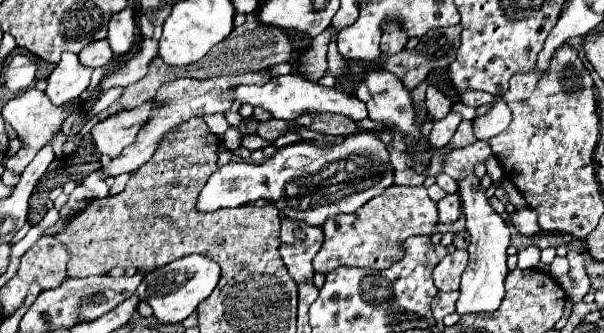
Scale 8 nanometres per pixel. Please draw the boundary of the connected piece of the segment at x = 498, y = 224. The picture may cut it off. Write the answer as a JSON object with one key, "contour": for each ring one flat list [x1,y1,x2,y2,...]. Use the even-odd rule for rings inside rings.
{"contour":[[470,174,468,178,460,180,460,196,462,196,462,208,466,216,466,228,470,232,470,262,462,274,462,284,460,284,460,298,456,302,456,312,458,314,468,314,468,312,494,312,502,298,504,298,504,278,508,274,506,268,506,248,510,244,510,230,506,222,492,210,488,204,486,192,478,188,480,180]]}

